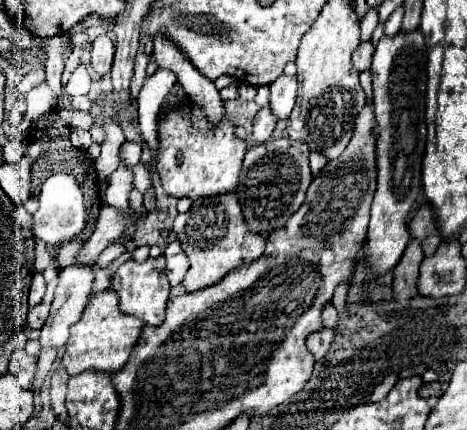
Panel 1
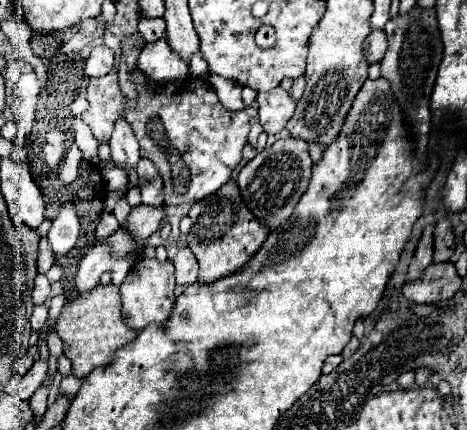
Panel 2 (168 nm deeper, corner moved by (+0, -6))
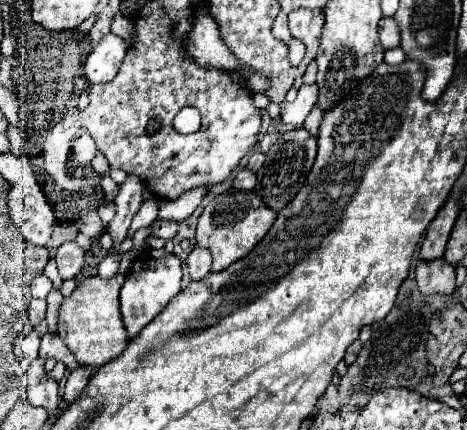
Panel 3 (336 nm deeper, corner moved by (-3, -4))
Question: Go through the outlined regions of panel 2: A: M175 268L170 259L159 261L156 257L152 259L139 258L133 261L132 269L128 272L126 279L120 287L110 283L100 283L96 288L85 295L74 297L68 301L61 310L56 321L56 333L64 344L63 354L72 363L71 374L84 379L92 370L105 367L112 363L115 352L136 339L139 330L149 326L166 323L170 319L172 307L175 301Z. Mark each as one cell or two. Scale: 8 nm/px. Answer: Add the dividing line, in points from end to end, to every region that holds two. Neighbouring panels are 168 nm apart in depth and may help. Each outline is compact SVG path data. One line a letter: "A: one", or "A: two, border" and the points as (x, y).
A: two, border (119, 287), (122, 320), (137, 331)

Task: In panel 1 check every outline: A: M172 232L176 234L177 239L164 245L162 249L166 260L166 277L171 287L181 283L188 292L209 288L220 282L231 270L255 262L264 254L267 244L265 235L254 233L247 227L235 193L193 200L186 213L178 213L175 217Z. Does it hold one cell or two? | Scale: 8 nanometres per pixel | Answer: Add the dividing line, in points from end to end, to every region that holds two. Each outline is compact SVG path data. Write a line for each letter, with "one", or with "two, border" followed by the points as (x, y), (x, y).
A: two, border (177, 239), (189, 261), (189, 268), (181, 282)

